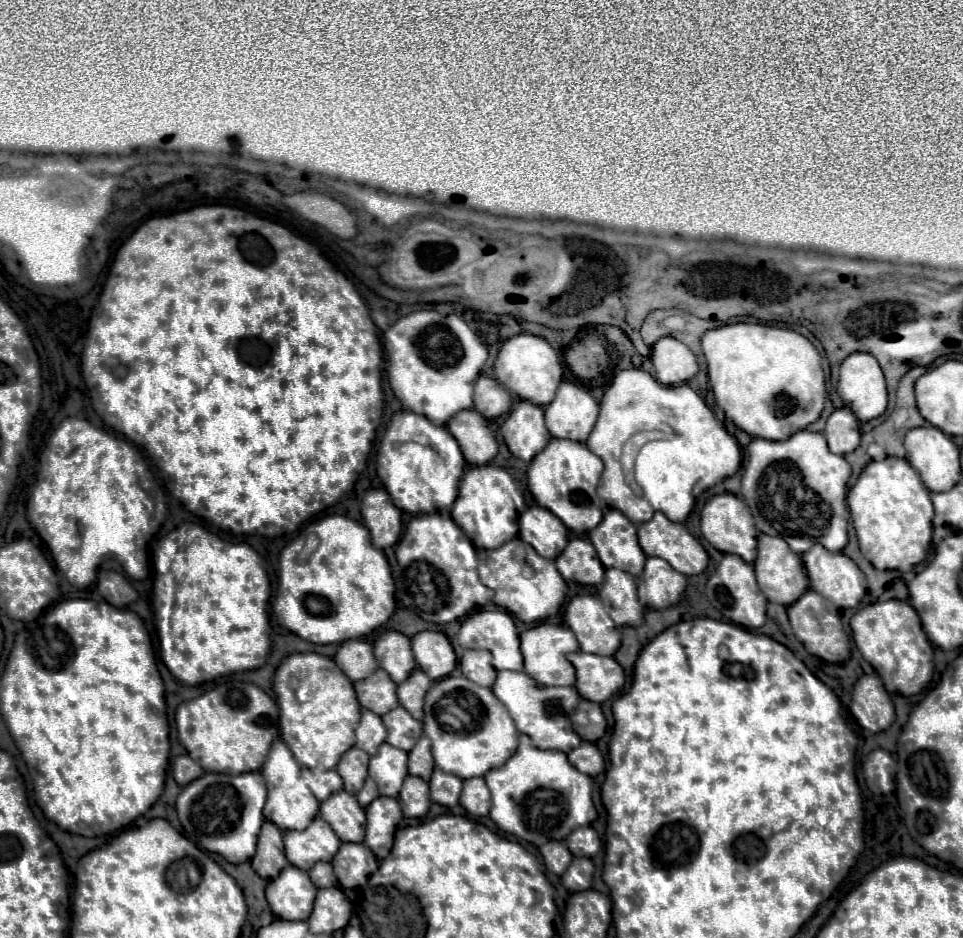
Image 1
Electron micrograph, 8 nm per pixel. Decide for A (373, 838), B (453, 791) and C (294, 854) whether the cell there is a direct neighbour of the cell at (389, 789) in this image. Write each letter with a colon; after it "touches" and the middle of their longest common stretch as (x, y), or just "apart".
A: touches (387, 796)
B: apart
C: apart

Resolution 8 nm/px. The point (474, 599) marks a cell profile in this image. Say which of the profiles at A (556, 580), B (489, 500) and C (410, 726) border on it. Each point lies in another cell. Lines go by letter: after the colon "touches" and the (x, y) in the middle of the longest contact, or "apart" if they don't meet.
A: touches (481, 581)
B: touches (463, 532)
C: apart

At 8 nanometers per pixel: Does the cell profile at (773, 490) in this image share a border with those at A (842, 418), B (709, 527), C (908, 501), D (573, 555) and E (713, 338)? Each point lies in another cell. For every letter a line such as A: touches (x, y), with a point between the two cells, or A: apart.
A: touches (828, 446)
B: touches (750, 511)
C: touches (847, 506)
D: apart
E: touches (779, 440)

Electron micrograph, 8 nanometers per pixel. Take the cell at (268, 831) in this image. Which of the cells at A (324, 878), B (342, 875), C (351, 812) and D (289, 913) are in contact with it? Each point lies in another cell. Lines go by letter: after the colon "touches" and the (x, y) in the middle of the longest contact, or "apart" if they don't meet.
A: apart
B: apart
C: apart
D: touches (278, 872)

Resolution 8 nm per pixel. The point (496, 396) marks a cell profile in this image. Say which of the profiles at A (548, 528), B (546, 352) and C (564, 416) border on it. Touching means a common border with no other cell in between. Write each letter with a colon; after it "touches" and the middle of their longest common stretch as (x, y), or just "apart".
A: apart
B: touches (502, 385)
C: apart

